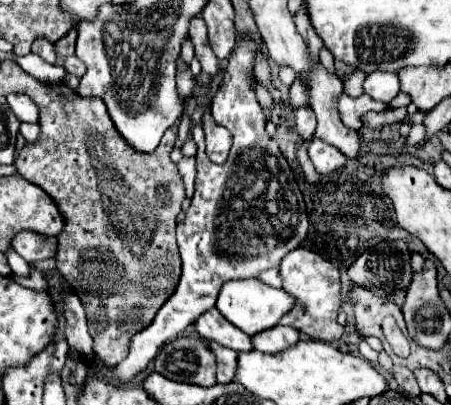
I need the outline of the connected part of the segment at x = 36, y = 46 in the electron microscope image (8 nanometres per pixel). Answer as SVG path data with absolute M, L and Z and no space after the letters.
M37 38L35 42L33 42L33 48L31 48L31 52L33 54L39 54L43 60L47 60L47 62L55 62L55 48L53 48L53 44L49 42L49 40L45 40L45 38Z

